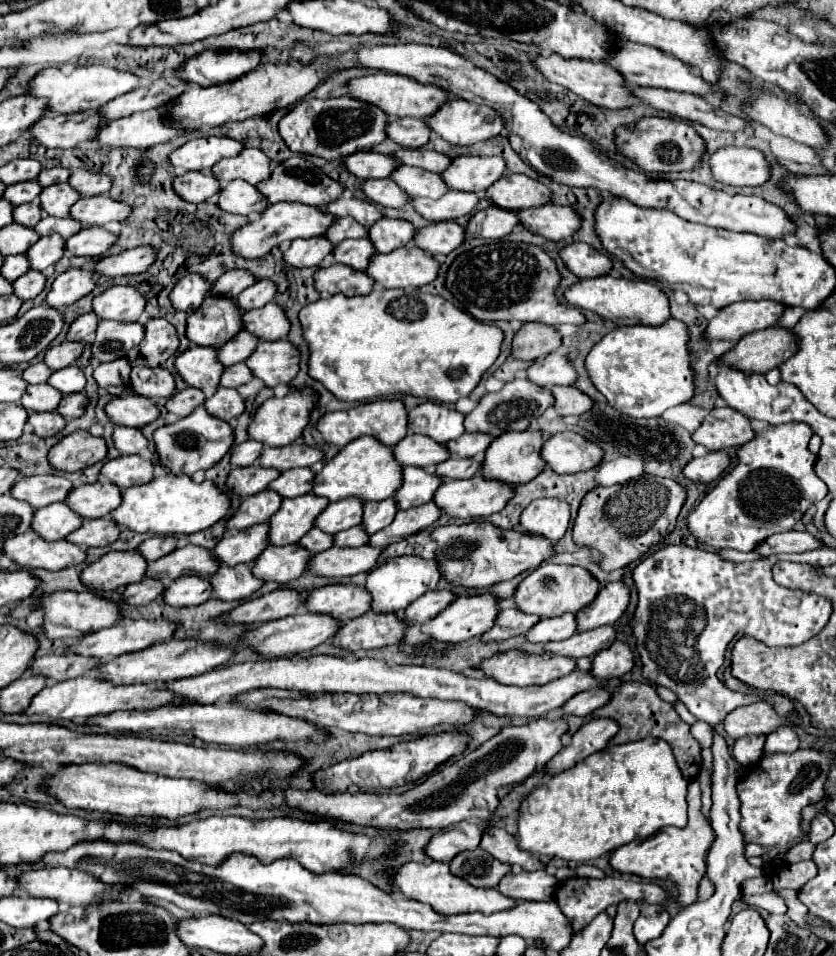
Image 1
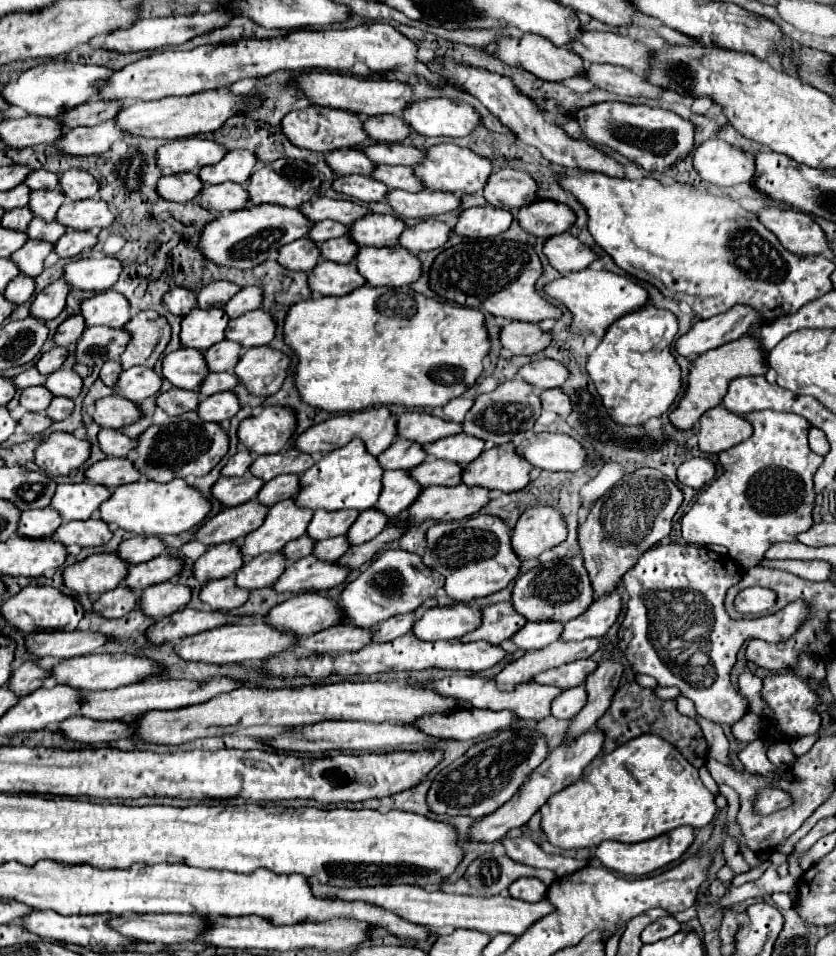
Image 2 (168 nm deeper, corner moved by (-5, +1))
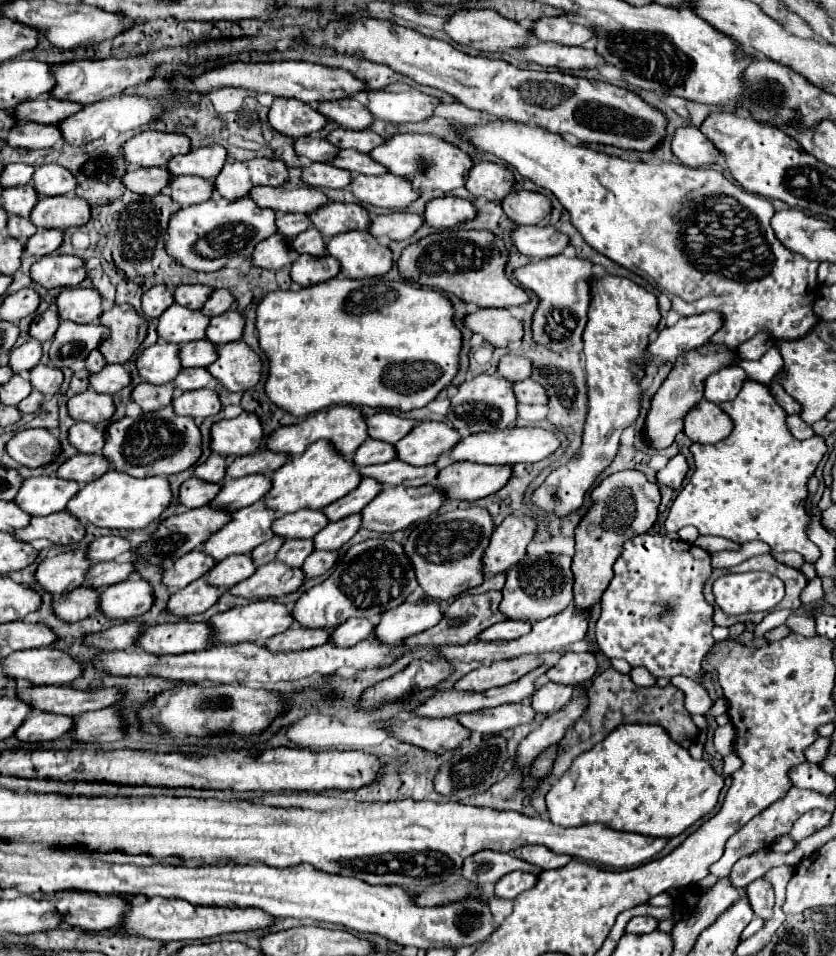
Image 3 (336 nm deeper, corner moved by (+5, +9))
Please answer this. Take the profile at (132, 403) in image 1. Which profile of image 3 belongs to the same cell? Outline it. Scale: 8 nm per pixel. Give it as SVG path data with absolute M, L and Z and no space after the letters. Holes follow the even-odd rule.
M90 389L70 397L66 407L68 407L68 413L74 421L86 421L86 423L92 423L92 425L108 421L114 413L112 397L100 395L100 393L90 391Z

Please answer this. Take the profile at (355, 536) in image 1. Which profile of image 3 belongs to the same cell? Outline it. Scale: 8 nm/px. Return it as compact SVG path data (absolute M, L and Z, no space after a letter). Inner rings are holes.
M288 539L288 541L284 541L284 545L280 547L280 551L276 553L276 561L286 563L288 567L302 567L304 559L306 559L312 551L314 551L312 539L304 539L304 541Z

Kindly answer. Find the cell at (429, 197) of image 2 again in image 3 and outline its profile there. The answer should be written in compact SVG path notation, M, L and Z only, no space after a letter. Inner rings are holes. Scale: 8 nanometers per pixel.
M354 175L350 183L350 191L362 203L370 203L376 207L400 211L406 209L418 193L410 187L408 181L398 179L396 175Z

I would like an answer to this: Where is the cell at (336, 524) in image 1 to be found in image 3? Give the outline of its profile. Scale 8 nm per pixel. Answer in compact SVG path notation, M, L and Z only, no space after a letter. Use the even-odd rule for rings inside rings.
M296 511L296 515L282 515L274 519L272 531L282 539L312 539L328 525L328 519L320 511Z

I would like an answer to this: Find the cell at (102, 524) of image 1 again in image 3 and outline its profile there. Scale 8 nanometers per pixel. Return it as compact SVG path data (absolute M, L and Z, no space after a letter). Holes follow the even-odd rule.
M62 511L52 513L48 517L32 517L28 527L16 529L12 535L24 543L32 543L36 539L48 539L54 545L72 545L86 535L86 529L76 517Z

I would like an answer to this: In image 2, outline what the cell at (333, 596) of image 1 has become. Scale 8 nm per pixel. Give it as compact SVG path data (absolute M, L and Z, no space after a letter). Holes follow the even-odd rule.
M316 591L298 593L286 599L284 603L276 605L266 617L266 623L272 627L288 629L300 637L314 635L338 625L340 621L344 621L344 613L340 611L338 603Z

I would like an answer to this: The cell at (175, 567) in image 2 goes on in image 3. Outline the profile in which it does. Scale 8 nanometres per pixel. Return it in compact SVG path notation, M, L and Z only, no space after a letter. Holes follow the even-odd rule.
M108 561L108 563L94 563L84 579L84 585L94 587L94 589L102 589L114 583L120 583L124 579L128 579L128 575L134 571L132 563L116 563L116 561Z

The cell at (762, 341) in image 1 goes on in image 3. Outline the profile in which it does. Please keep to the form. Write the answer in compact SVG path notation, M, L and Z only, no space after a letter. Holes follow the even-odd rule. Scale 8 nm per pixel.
M702 345L700 349L688 351L680 355L680 359L674 361L674 369L670 371L668 379L662 383L662 387L656 391L656 395L650 401L650 411L644 421L644 435L652 449L666 449L674 443L674 437L682 431L684 415L702 399L704 395L704 379L712 375L714 371L732 365L736 359L734 351L728 351L722 345Z

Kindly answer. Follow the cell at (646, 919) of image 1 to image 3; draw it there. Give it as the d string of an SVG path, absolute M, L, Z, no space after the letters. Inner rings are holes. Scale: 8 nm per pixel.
M632 917L626 925L626 933L650 933L654 931L658 921L654 917Z

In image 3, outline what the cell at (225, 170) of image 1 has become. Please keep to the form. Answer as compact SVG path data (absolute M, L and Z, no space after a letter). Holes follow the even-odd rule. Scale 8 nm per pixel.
M208 145L192 149L186 155L172 157L166 169L172 175L198 175L204 179L216 179L224 163L226 163L226 149L220 145Z

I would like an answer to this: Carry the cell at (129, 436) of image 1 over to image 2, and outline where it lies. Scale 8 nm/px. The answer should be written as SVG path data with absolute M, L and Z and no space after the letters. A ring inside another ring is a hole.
M102 429L98 433L98 441L100 441L100 449L110 455L110 457L128 457L136 443L122 433L122 429L118 431L110 431L110 429Z

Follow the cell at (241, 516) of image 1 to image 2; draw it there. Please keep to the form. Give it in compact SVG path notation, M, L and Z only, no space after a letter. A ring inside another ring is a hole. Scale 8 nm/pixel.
M258 499L222 509L216 517L208 519L194 535L196 541L206 545L218 545L228 541L238 541L250 531L258 529L262 519L266 519L268 507L258 503Z

